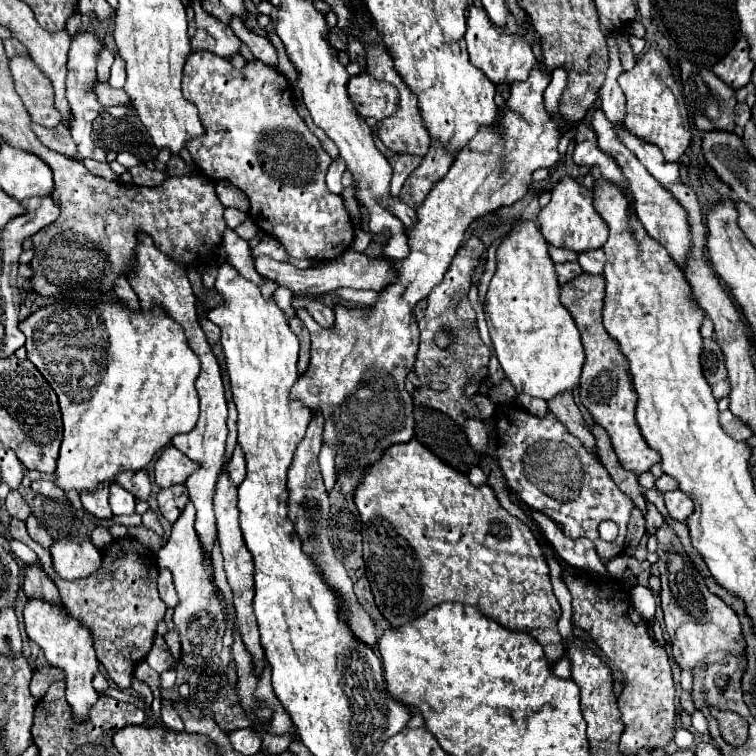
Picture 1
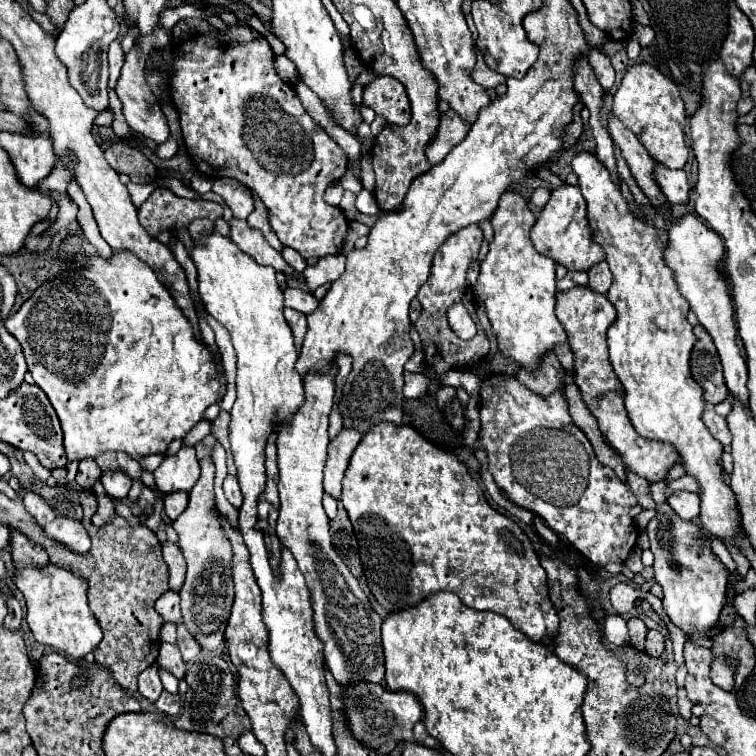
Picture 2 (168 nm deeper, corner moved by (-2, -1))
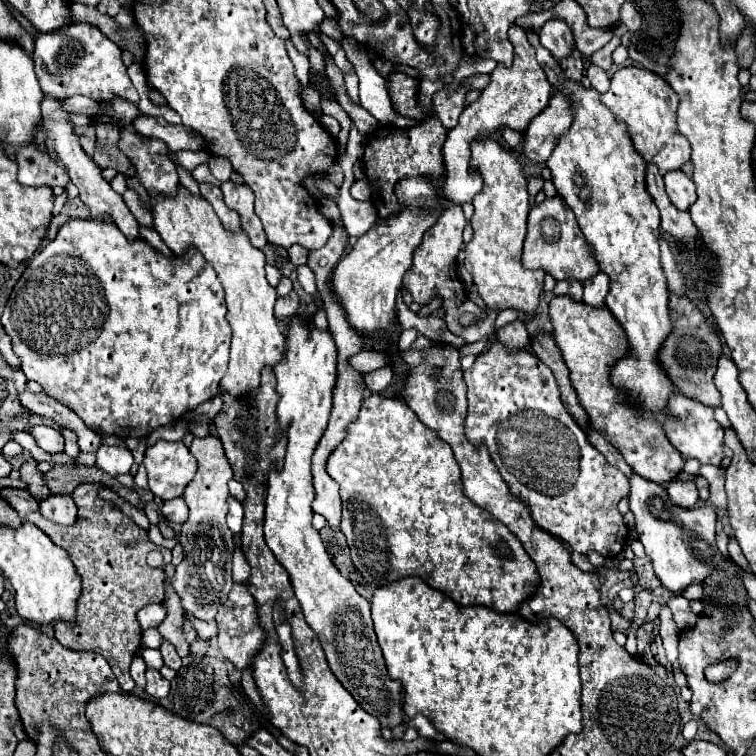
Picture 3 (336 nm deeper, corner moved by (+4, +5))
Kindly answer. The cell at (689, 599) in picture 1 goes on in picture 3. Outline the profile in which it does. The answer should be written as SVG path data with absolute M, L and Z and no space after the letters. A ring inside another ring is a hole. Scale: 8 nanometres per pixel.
M633 473L629 481L629 505L635 515L639 541L643 543L647 557L653 561L657 579L671 595L681 595L689 585L703 583L711 571L717 569L717 565L727 563L715 543L717 513L711 505L703 505L699 509L681 509L669 499L661 485L647 481L637 473Z

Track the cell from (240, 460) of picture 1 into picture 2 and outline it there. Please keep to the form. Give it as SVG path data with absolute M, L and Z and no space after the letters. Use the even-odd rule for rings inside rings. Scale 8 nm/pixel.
M229 475L229 477L225 479L225 483L223 483L223 491L225 491L227 501L229 501L235 509L241 509L241 505L243 505L243 497L241 497L241 489L239 489L239 483L237 483L235 477Z

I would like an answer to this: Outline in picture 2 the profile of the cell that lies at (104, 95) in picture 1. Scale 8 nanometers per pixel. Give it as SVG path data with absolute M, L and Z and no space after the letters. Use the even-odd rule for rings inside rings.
M183 5L183 7L177 7L177 9L167 9L159 15L159 27L155 27L155 31L151 35L145 35L141 39L141 43L137 47L133 47L131 51L125 53L124 64L122 67L121 77L117 81L117 97L121 99L123 103L123 115L125 115L125 121L129 123L129 127L149 139L153 139L157 145L165 143L167 137L169 137L169 125L167 125L167 119L163 115L163 111L155 97L147 81L145 79L145 63L147 63L147 55L155 49L165 49L173 39L173 27L179 19L185 19L185 17L199 17L201 11L195 7L195 5Z

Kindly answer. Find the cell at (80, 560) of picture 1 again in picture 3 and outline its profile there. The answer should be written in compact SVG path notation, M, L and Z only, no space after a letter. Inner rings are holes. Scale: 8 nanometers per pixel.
M51 495L45 501L39 503L39 511L45 519L69 527L77 521L77 505L73 503L71 497L65 495Z

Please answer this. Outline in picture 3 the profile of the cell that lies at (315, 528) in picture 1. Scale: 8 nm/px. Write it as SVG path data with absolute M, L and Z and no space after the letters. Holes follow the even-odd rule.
M309 319L289 325L287 355L275 369L277 377L277 429L287 437L287 453L283 465L269 469L267 499L265 499L265 543L287 569L295 597L301 603L305 621L317 633L325 651L327 663L339 683L357 699L371 715L381 719L383 727L393 729L403 721L401 683L387 675L373 621L371 605L363 599L353 583L333 565L319 531L311 525L313 519L313 473L311 457L327 429L331 413L331 393L337 379L337 349L331 333L309 327Z

